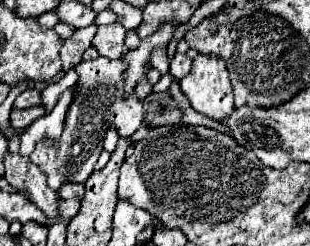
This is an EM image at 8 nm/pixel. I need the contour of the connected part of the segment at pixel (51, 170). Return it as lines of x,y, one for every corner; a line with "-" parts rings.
97,57
93,61
81,61
75,71
79,73
77,81
77,95
71,105
71,113
67,115
67,125
63,129
63,137
55,141
55,145
37,145
37,151
31,159
39,165
39,169
47,175
47,185
57,191
63,183
85,183
93,171
93,165
103,151
101,141
107,131
107,125
115,125
119,135
129,137
133,135
143,123
143,103
129,95
127,101
119,101
119,77
125,65
119,59

